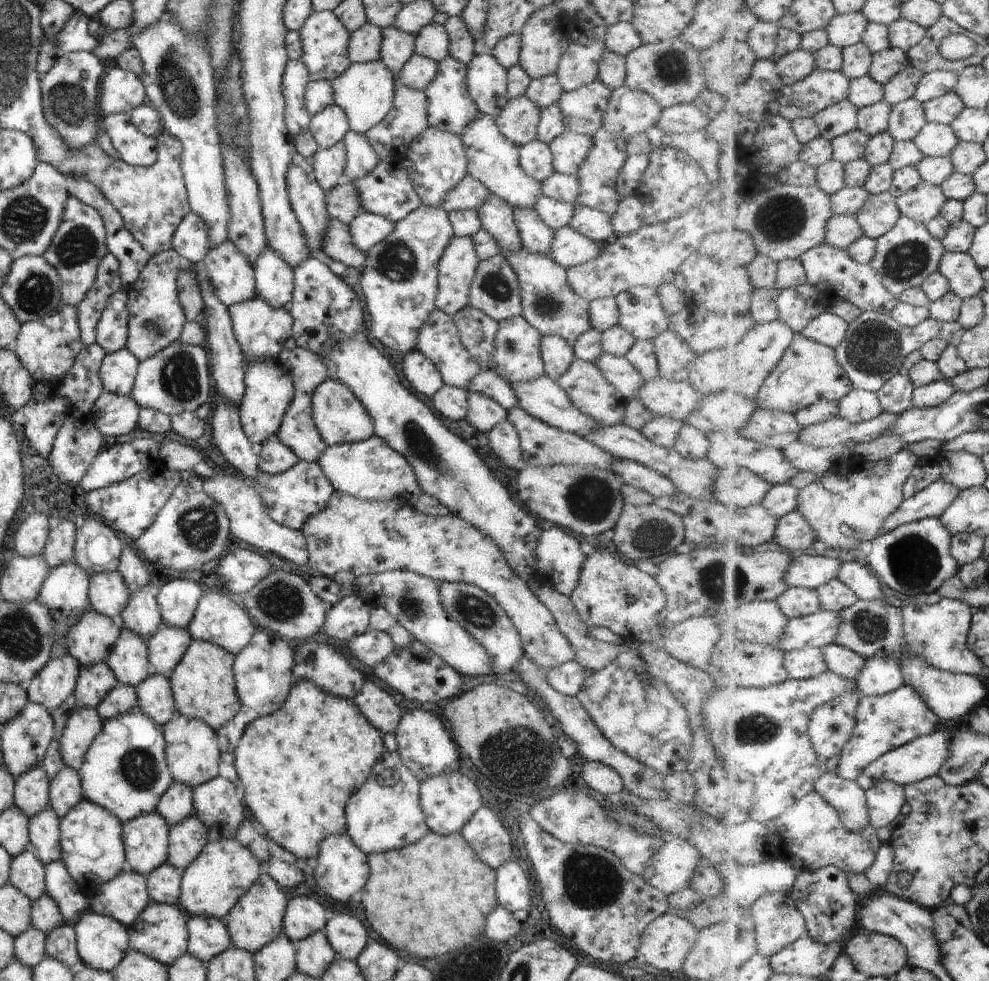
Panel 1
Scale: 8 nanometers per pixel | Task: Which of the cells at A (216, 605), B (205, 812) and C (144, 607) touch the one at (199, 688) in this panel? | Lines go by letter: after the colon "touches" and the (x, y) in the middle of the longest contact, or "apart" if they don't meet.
A: touches (214, 645)
B: apart
C: apart

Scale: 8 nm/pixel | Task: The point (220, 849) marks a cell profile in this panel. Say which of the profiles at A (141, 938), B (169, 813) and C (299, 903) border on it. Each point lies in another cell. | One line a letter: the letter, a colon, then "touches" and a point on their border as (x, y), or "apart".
A: touches (181, 909)
B: apart
C: apart

